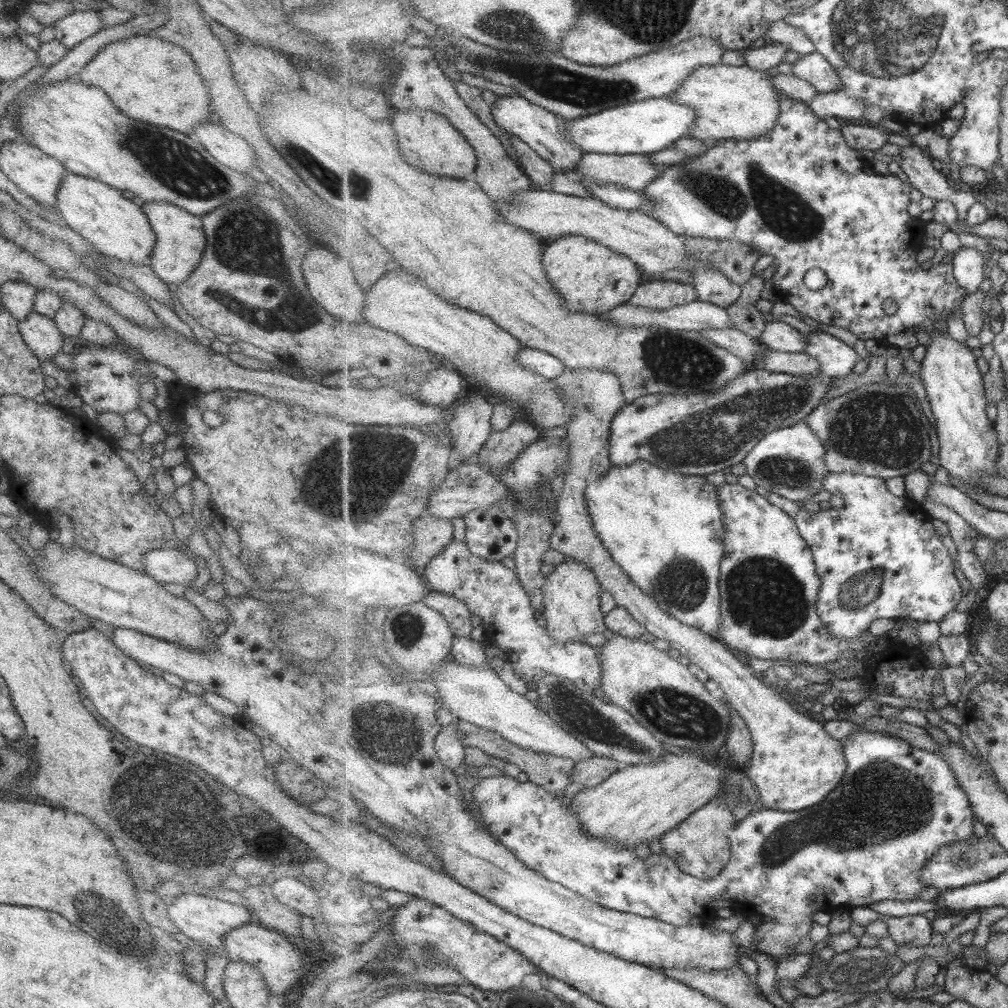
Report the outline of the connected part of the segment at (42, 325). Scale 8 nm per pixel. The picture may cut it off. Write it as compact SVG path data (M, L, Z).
M31 311L25 320L17 323L21 338L35 358L50 360L63 346L62 334L54 325L54 320Z

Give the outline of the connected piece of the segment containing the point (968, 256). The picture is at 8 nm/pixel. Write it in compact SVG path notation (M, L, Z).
M963 247L954 255L952 260L953 272L958 283L968 294L979 291L981 282L987 278L987 269L983 254L975 248Z

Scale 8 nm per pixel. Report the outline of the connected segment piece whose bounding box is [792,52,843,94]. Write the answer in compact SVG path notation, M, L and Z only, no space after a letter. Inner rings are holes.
M819 52L803 55L792 68L792 73L810 82L822 94L836 91L843 84L837 70Z

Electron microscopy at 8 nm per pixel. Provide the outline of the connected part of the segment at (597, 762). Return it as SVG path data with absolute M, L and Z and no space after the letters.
M593 755L592 759L576 763L572 782L581 783L587 788L594 787L605 782L621 768L620 762L615 759Z

